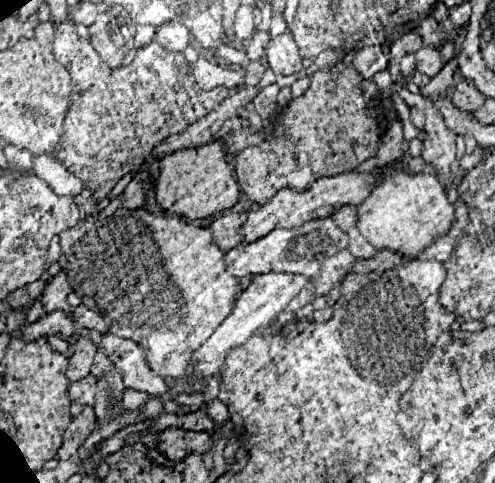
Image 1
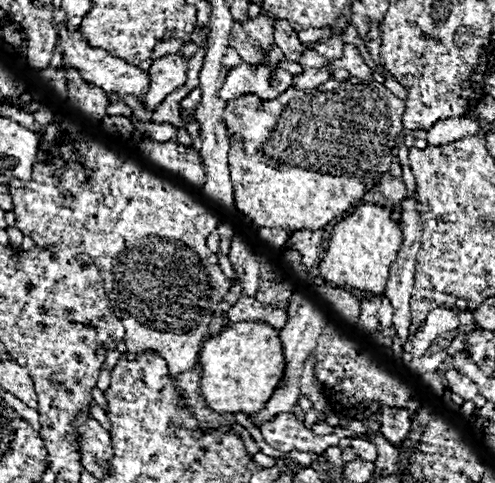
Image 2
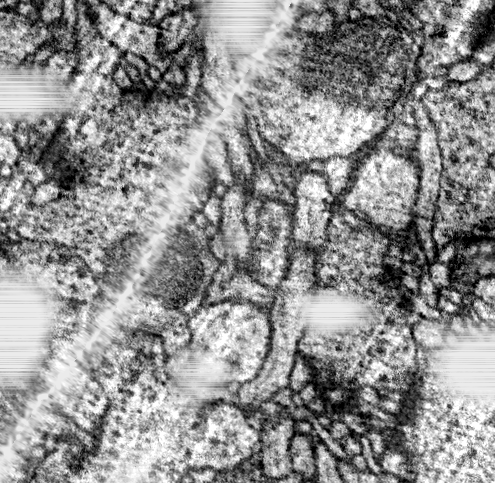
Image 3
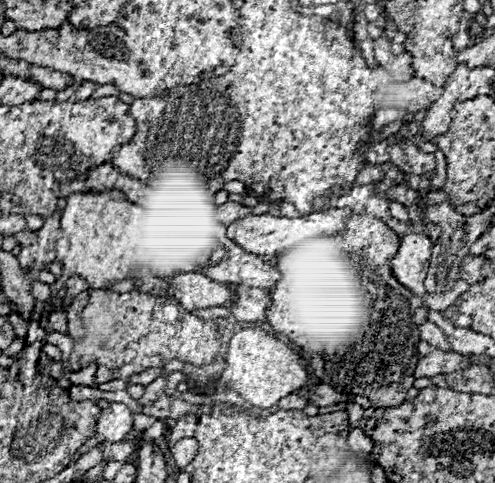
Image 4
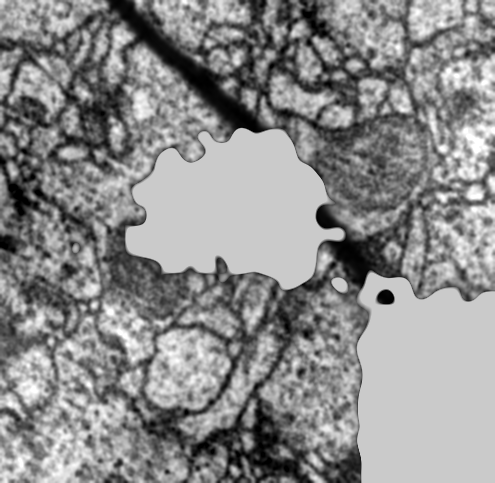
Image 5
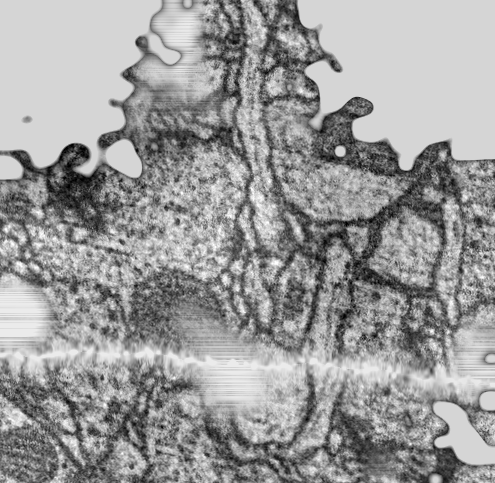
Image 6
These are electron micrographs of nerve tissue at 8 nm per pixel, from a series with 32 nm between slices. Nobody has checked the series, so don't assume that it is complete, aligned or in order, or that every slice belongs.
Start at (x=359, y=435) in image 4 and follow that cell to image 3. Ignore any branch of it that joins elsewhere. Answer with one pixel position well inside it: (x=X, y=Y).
(x=461, y=72)

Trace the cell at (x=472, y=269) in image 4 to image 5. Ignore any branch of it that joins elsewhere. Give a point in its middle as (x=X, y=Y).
(x=309, y=66)

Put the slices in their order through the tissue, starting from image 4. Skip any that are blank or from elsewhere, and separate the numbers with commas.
4, 1, 2, 6, 3, 5

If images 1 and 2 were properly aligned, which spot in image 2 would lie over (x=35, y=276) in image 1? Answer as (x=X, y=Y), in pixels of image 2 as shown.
(x=382, y=57)

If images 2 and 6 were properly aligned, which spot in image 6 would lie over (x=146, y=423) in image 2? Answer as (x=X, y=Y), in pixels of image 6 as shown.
(x=183, y=451)

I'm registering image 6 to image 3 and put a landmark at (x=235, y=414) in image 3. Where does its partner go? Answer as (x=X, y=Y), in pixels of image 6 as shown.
(x=273, y=476)

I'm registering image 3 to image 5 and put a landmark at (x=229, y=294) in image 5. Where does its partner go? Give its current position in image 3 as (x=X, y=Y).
(x=243, y=266)

